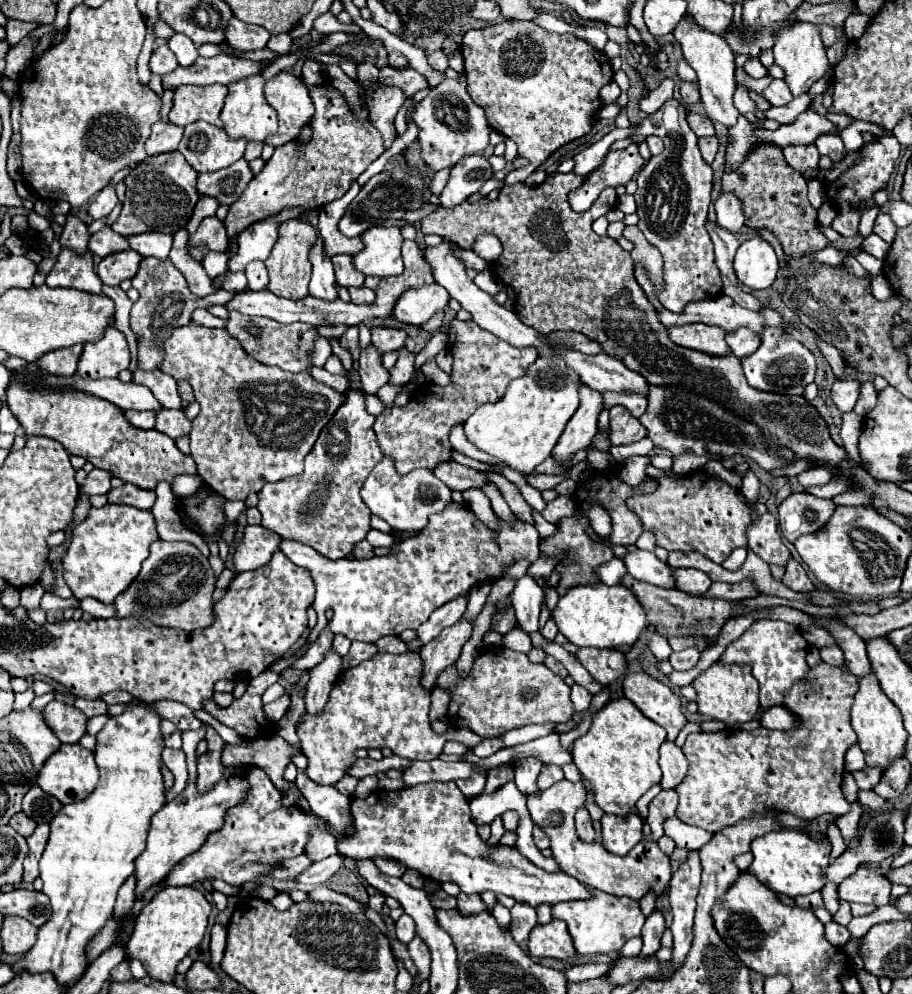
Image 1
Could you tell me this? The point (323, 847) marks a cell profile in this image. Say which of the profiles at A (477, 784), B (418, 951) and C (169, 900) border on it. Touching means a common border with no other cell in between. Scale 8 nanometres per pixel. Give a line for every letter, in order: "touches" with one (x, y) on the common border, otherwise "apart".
A: apart
B: apart
C: apart

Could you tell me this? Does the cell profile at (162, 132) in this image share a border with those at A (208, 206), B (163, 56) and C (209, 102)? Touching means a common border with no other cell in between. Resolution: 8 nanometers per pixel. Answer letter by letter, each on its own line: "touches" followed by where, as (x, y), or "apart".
A: apart
B: apart
C: touches (176, 124)

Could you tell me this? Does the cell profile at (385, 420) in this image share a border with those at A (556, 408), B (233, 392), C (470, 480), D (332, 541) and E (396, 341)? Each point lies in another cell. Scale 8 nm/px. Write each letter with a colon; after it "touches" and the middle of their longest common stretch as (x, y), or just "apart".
A: touches (505, 388)
B: apart
C: touches (442, 463)
D: touches (376, 437)
E: apart

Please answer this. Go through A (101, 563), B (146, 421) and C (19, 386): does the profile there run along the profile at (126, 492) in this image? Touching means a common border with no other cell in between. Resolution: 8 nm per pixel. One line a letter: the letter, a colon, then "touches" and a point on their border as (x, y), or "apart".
A: touches (130, 505)
B: apart
C: touches (139, 486)

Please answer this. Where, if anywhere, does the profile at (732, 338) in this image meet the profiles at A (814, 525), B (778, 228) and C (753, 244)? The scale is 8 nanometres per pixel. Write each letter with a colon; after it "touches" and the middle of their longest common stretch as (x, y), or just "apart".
A: apart
B: apart
C: apart

